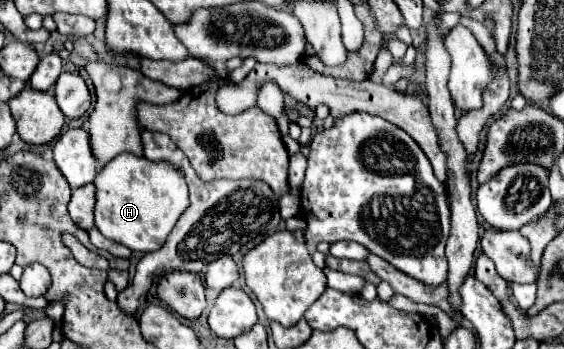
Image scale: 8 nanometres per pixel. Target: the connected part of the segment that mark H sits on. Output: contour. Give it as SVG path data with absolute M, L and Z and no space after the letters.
M119 154L107 162L95 178L95 188L95 226L105 234L105 238L143 254L155 252L165 244L179 214L189 206L187 184L179 170L167 162L157 164L133 154Z

